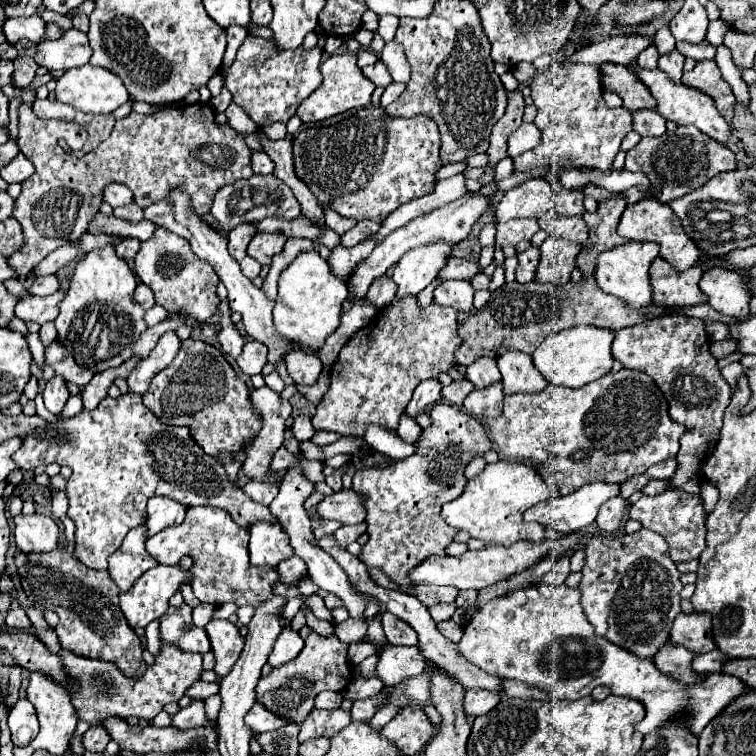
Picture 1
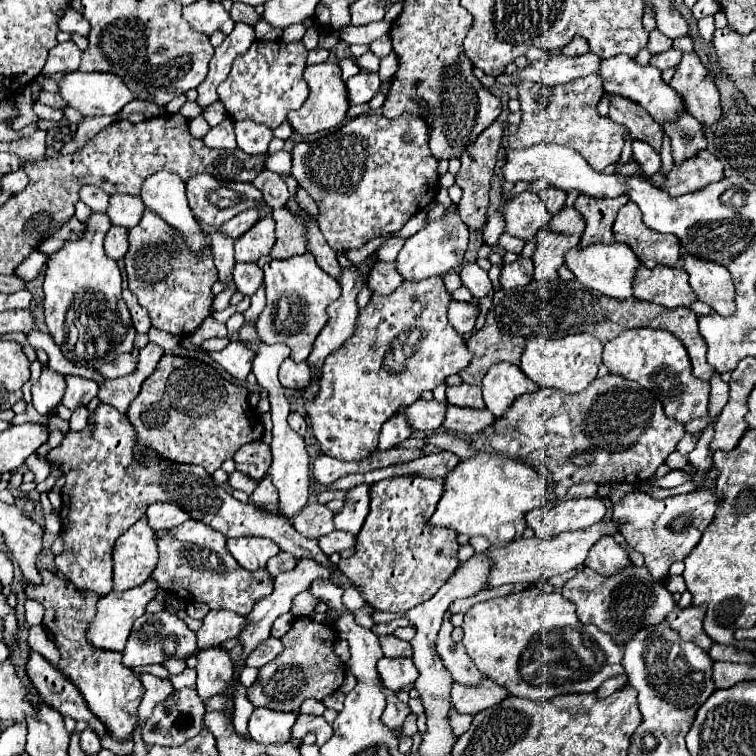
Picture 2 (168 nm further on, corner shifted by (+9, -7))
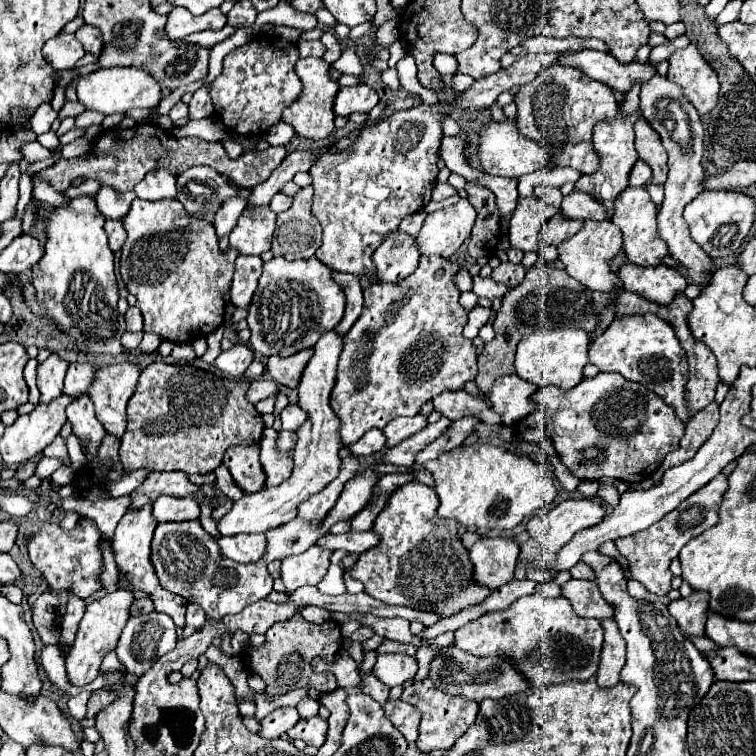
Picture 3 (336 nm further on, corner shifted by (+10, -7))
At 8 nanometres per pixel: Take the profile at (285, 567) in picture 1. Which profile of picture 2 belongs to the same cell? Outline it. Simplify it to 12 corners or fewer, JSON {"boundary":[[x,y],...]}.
{"boundary":[[280,552],[266,564],[272,576],[292,570],[296,558]]}

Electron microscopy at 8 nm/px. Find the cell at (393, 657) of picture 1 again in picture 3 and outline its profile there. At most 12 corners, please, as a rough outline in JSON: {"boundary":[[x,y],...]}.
{"boundary":[[401,654],[377,658],[373,674],[389,688],[417,672],[417,660]]}

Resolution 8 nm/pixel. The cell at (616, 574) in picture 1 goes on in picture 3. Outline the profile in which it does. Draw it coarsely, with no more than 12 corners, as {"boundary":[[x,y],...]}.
{"boundary":[[571,578],[561,596],[581,618],[605,620],[615,608],[593,580]]}

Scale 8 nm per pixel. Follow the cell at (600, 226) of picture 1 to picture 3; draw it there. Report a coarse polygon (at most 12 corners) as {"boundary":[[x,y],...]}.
{"boundary":[[639,118],[599,122],[593,144],[601,170],[581,176],[577,192],[601,202],[605,180],[617,198],[639,160],[633,124]]}

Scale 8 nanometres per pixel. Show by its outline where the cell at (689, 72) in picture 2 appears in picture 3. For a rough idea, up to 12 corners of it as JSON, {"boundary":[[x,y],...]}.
{"boundary":[[689,44],[669,58],[669,82],[703,116],[719,98],[715,70]]}

